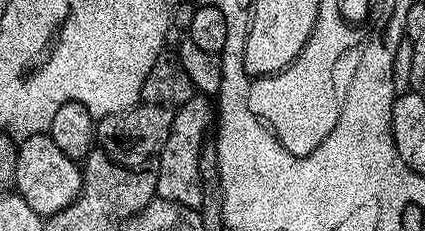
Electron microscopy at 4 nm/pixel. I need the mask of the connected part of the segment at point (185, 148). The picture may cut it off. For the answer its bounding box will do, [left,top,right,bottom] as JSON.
[155,93,213,209]

